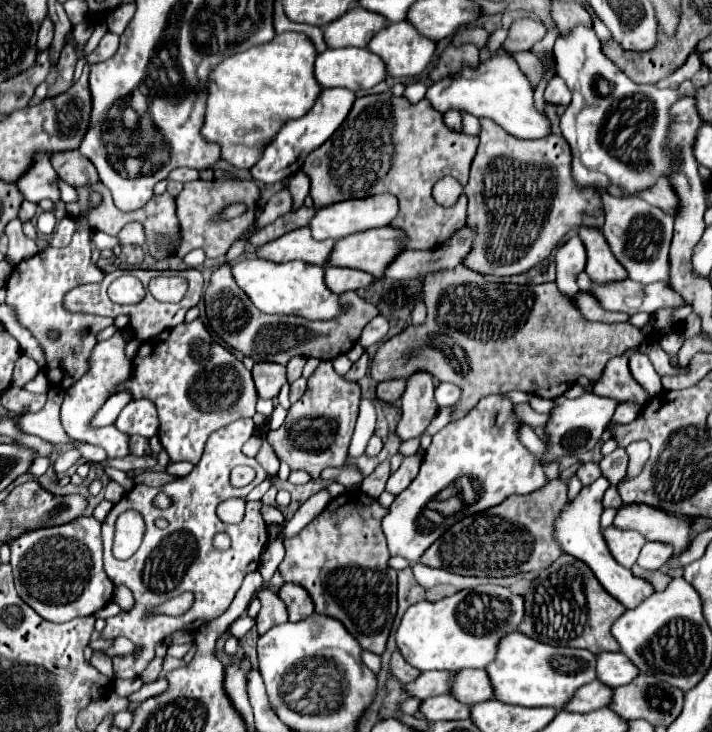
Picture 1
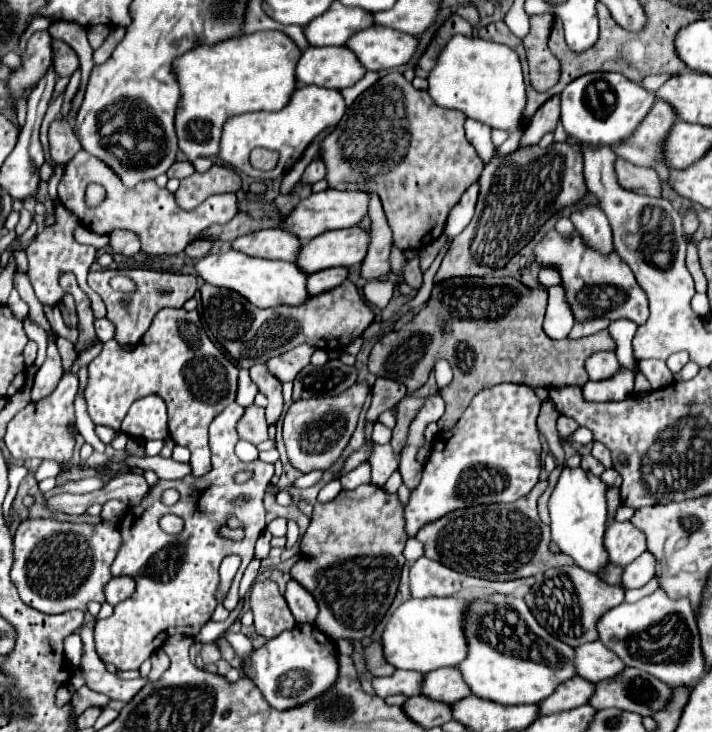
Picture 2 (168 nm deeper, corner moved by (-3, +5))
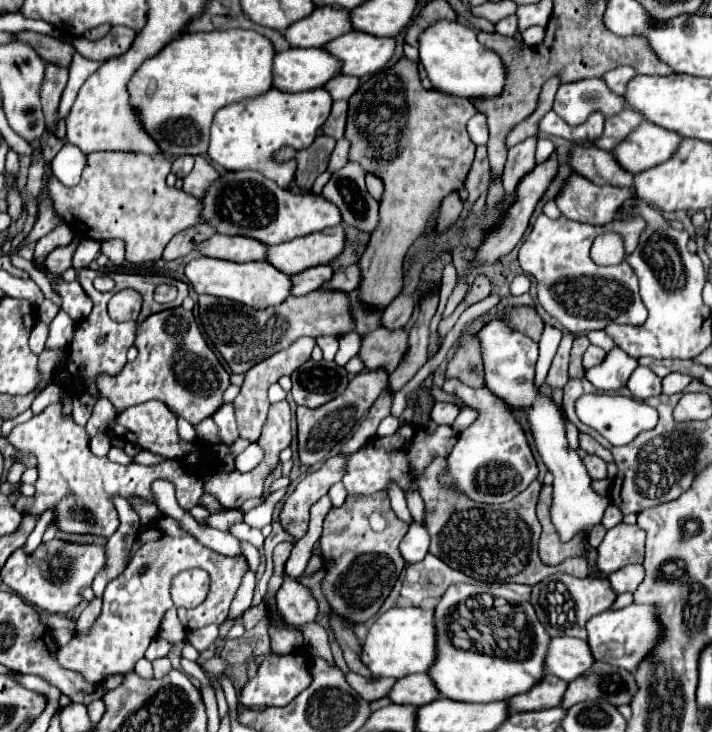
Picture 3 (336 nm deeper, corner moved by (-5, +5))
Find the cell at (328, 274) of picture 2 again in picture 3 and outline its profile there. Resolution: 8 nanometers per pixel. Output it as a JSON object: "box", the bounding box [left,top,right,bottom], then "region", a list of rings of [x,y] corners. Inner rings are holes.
{"box":[291,264,333,296],"region":[[[321,264],[321,266],[311,266],[311,270],[303,270],[301,274],[291,276],[291,294],[293,296],[303,296],[313,290],[319,290],[323,282],[327,282],[333,276],[331,266]]]}

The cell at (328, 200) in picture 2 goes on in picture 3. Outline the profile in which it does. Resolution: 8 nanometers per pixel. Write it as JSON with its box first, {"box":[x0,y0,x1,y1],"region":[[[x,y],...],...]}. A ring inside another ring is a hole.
{"box":[201,170,341,246],"region":[[[219,170],[219,178],[207,188],[201,204],[201,218],[219,234],[249,236],[267,246],[307,236],[341,222],[341,212],[333,202],[311,192],[283,190],[255,170]]]}

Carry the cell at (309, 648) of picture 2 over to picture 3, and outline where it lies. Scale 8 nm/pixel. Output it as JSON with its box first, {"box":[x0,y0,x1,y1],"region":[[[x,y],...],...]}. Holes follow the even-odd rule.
{"box":[239,652,311,708],"region":[[[303,652],[287,654],[287,656],[269,656],[257,670],[257,676],[247,680],[247,684],[241,688],[239,704],[243,708],[255,708],[255,706],[287,706],[299,690],[305,690],[311,684],[309,676],[309,664],[307,656]]]}

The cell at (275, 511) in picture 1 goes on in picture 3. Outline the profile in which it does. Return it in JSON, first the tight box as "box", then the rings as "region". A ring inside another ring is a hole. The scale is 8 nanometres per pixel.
{"box":[277,576,317,624],"region":[[[285,576],[277,592],[277,612],[287,624],[307,624],[317,618],[317,602],[301,582]]]}

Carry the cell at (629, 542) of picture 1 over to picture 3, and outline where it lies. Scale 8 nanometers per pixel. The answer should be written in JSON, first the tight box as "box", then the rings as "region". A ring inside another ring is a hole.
{"box":[597,524,645,574],"region":[[[617,524],[615,528],[607,530],[603,542],[597,548],[597,568],[603,574],[611,574],[627,564],[641,564],[643,562],[643,546],[645,546],[645,532],[633,524]]]}

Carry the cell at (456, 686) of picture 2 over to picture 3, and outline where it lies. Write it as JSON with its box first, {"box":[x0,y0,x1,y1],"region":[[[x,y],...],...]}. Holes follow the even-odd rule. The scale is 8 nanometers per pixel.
{"box":[387,674,439,706],"region":[[[411,674],[407,678],[399,678],[393,688],[389,690],[387,698],[393,704],[411,704],[411,706],[425,706],[439,698],[435,686],[431,686],[431,678],[427,674]]]}

